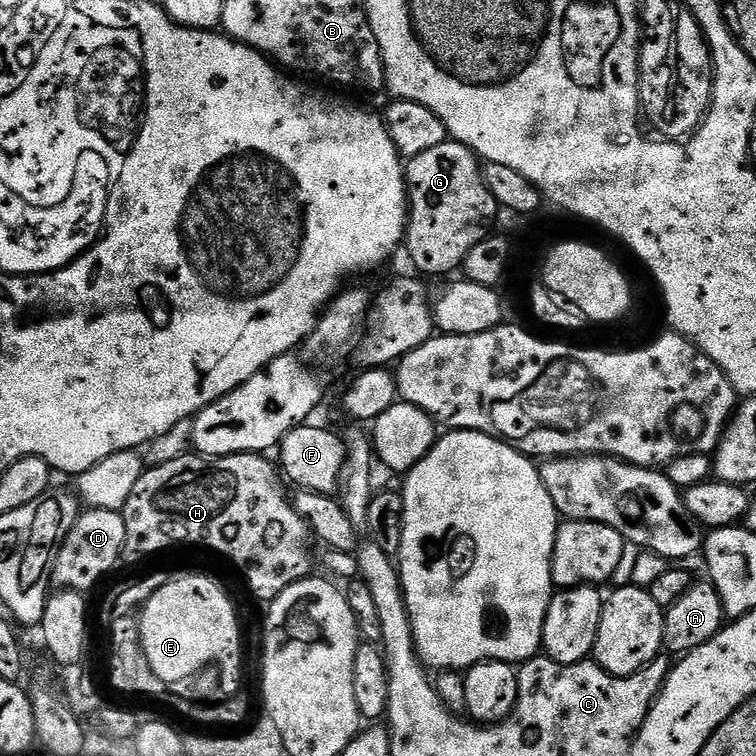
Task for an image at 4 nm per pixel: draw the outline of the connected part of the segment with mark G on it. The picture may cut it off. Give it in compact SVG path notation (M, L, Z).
M445 142L407 161L404 186L408 192L408 227L403 247L408 248L413 266L425 272L420 273L425 277L457 271L466 254L490 235L492 215L498 212L496 199L484 184L481 161L466 145Z

